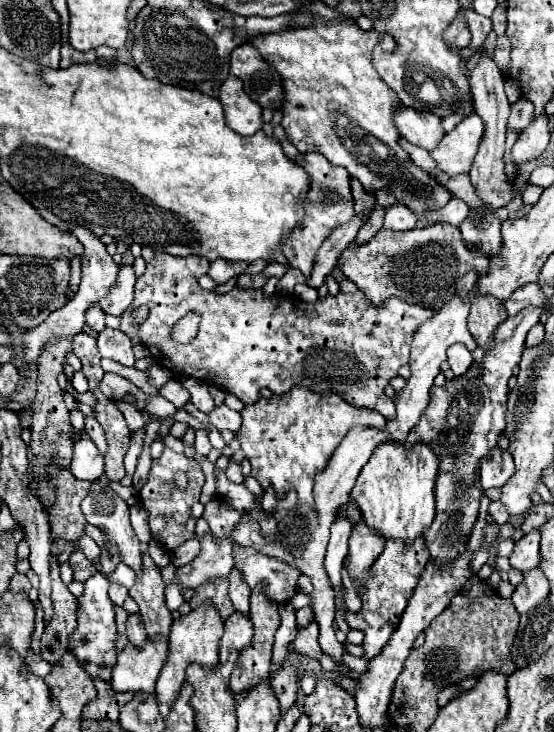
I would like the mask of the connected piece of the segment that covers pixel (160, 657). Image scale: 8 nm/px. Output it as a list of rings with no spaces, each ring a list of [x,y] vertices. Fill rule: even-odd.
[[[148,640],[142,648],[128,644],[112,672],[114,692],[154,694],[154,684],[168,658],[168,642]]]

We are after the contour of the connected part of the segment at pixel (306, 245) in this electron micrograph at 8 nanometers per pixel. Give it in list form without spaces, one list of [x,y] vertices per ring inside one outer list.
[[[318,152],[306,154],[302,168],[308,172],[308,176],[312,180],[312,188],[308,192],[308,204],[304,206],[306,218],[304,218],[304,222],[300,222],[298,230],[292,232],[292,238],[284,240],[284,256],[288,258],[290,266],[298,268],[306,278],[310,278],[318,248],[328,238],[328,234],[332,234],[332,230],[336,226],[346,224],[354,218],[354,208],[352,208],[352,194],[350,194],[350,174],[346,172],[346,168],[332,166]]]

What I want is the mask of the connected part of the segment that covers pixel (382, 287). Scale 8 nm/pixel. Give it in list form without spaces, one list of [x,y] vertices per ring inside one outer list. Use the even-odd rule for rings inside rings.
[[[430,224],[426,228],[412,228],[408,232],[380,230],[370,242],[358,248],[346,248],[338,260],[342,272],[352,280],[374,306],[382,306],[390,298],[400,298],[408,304],[440,310],[452,300],[456,280],[470,268],[488,270],[488,258],[472,254],[458,226],[454,224]]]

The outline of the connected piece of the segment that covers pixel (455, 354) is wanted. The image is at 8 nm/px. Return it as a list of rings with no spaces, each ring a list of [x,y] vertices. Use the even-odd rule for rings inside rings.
[[[450,346],[448,348],[448,364],[456,376],[462,376],[472,364],[472,354],[464,346]]]

